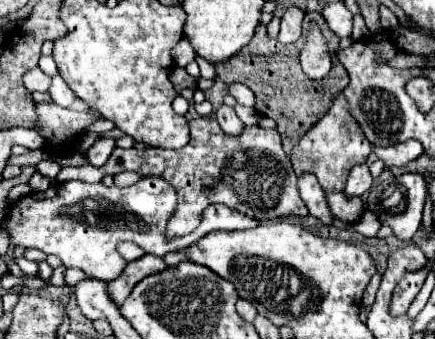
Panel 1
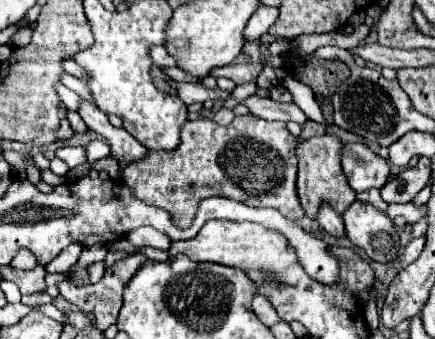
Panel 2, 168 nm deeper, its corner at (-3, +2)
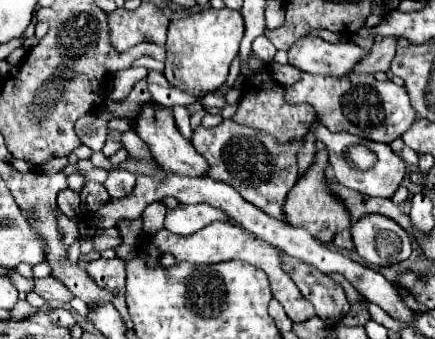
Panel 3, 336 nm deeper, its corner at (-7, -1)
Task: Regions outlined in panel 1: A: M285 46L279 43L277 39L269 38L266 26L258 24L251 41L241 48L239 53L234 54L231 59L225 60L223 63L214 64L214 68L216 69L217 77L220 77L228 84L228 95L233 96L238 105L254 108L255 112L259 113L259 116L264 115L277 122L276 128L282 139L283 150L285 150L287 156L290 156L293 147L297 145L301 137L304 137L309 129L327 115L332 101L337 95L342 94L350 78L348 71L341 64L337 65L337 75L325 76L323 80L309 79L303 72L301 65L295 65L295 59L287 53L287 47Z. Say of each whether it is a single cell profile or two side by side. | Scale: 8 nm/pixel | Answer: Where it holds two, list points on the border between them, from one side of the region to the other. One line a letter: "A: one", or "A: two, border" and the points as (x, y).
A: two, border (228, 84), (233, 81), (243, 82), (254, 95), (254, 107)

